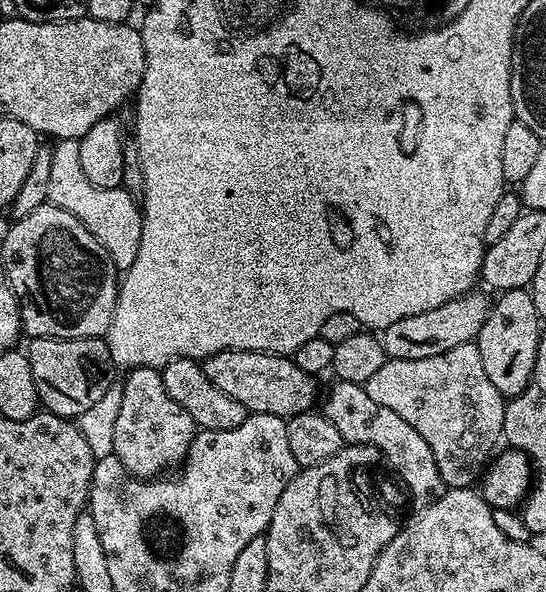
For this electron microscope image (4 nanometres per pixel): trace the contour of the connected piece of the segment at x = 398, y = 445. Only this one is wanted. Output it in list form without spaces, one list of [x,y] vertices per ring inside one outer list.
[[[336,381],[333,384],[328,396],[325,399],[323,396],[322,414],[332,422],[334,429],[338,429],[338,433],[342,433],[345,444],[357,443],[377,447],[383,462],[388,462],[393,473],[412,490],[413,508],[434,505],[434,501],[444,495],[446,488],[442,473],[438,473],[438,461],[434,461],[434,452],[419,435],[418,429],[398,417],[398,413],[378,405],[378,401],[373,401],[361,384],[350,381]]]

